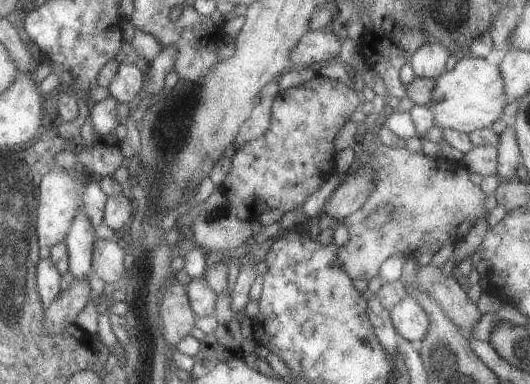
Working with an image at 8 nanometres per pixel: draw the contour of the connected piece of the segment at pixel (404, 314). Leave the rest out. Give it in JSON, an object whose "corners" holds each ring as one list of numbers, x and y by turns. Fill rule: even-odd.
{"corners":[[411,294,401,298,389,310,389,318,391,318,395,334,409,340,409,342,419,344,423,340,423,336,427,334,427,326,429,326,427,312,421,308,417,298]]}

